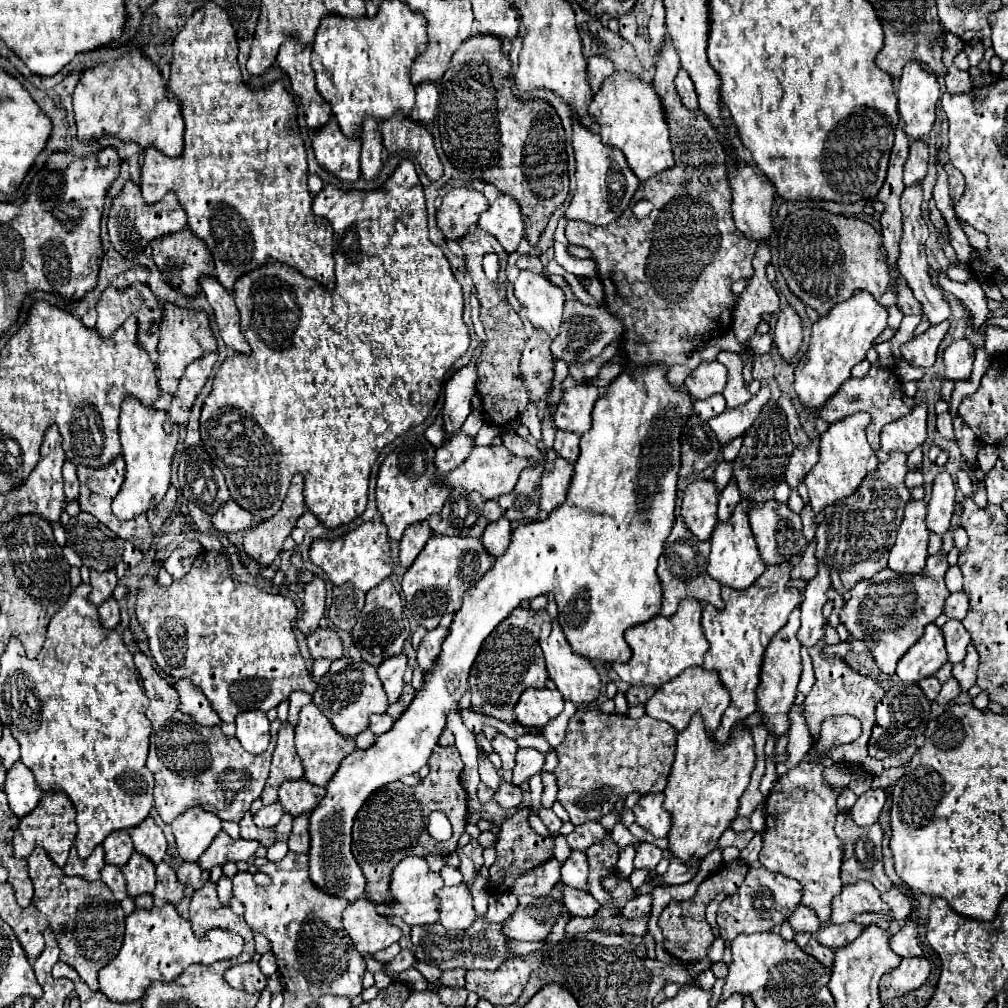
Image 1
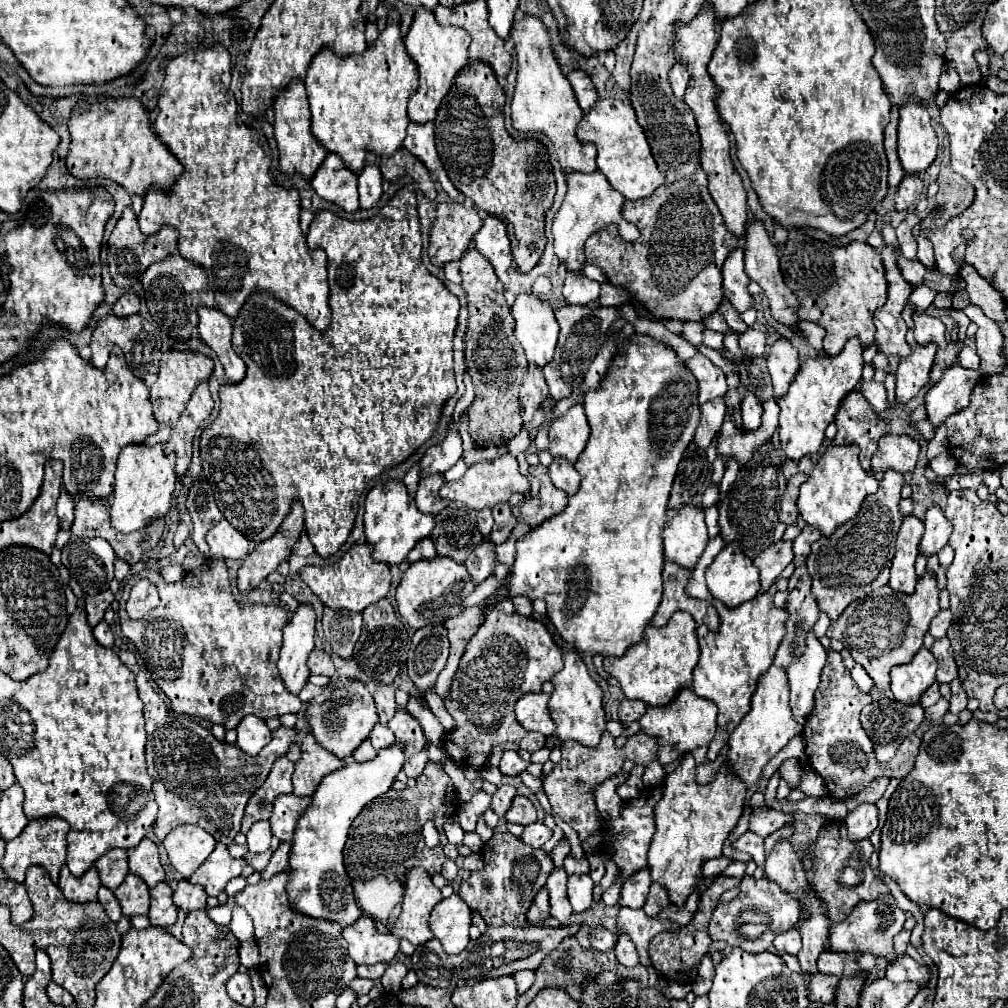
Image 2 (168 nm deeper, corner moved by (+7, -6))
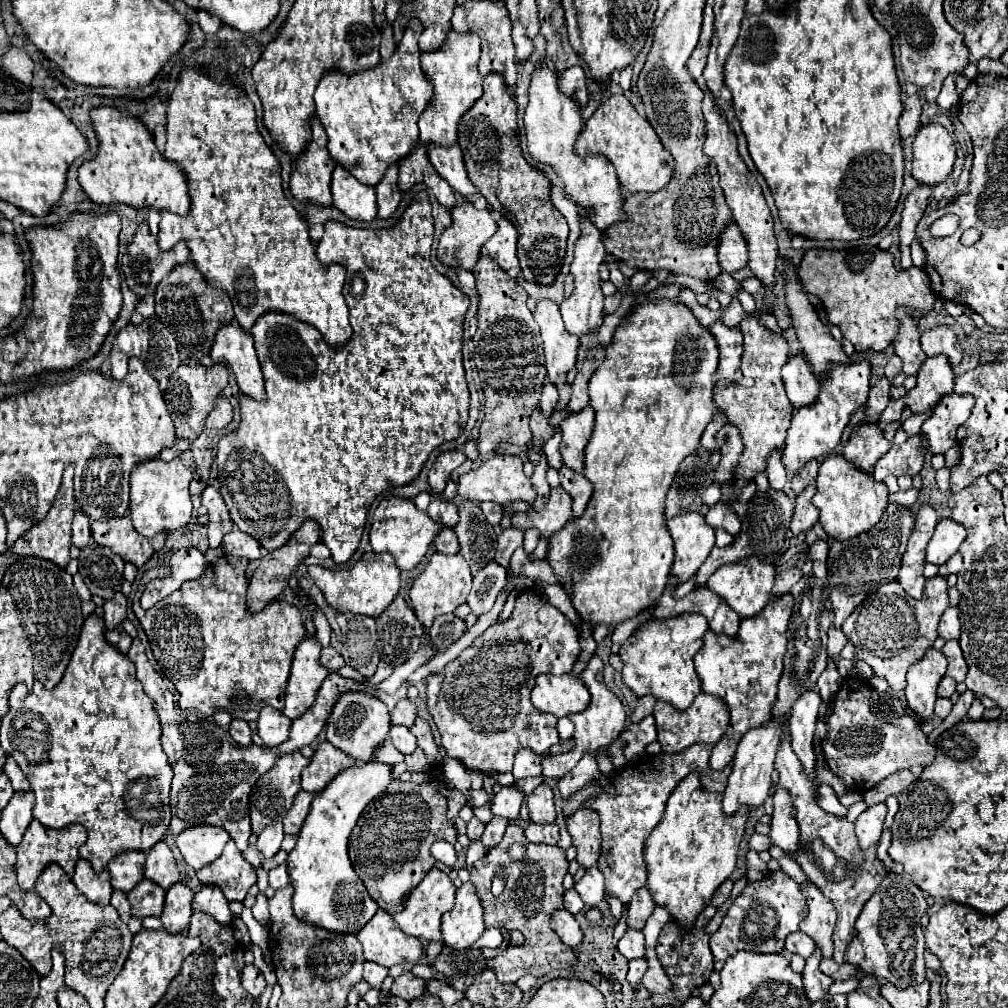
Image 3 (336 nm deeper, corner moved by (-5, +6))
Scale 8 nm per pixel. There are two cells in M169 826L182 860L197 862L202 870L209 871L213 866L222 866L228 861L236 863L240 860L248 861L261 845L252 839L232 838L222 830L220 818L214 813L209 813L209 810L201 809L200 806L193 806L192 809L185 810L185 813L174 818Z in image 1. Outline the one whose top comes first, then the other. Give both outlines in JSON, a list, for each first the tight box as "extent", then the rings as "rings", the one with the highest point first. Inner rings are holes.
[{"extent":[169,806,221,862],"rings":[[[193,806],[169,825],[182,860],[197,862],[220,830],[221,820],[209,810]]]},{"extent":[197,830,261,870],"rings":[[[220,830],[212,843],[209,844],[207,851],[201,854],[197,860],[200,869],[211,870],[213,866],[222,866],[228,861],[238,863],[240,860],[248,861],[261,844],[247,838],[232,838],[224,830]]]}]

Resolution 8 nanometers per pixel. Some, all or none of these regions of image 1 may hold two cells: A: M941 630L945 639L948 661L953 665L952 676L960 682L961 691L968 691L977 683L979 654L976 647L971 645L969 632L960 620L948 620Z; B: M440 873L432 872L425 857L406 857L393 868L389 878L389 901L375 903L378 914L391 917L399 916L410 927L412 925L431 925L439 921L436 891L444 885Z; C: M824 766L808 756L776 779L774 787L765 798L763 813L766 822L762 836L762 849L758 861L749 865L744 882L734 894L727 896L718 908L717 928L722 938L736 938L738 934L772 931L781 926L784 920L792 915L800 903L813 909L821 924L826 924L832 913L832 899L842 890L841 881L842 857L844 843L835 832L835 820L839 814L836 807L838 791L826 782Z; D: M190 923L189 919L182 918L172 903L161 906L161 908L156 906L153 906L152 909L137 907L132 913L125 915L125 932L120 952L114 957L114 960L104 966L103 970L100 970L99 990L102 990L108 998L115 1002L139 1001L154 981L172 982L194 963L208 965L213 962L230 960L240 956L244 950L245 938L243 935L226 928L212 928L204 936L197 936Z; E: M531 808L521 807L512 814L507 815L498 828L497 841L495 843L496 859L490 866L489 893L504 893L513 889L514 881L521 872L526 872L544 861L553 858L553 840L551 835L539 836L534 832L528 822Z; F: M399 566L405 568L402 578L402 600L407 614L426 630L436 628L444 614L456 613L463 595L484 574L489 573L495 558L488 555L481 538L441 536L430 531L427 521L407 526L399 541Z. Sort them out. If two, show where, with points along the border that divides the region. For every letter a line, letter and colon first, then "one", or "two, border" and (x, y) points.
A: two, border (970, 645), (965, 649), (963, 659), (952, 664)
B: one
C: two, border (758, 861), (771, 871), (779, 872), (795, 879), (800, 884), (801, 902)
D: one
E: one
F: two, border (433, 535), (425, 542), (415, 559), (405, 569)

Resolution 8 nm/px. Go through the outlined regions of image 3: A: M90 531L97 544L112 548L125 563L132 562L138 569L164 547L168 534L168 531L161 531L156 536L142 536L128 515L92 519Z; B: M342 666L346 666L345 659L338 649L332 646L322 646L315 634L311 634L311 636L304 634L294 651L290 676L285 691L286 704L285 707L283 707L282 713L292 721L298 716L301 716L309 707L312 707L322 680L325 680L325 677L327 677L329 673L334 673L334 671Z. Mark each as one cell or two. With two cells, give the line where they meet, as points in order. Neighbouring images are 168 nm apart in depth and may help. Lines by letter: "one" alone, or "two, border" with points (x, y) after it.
A: one
B: two, border (323, 646), (320, 649), (318, 661), (330, 672)

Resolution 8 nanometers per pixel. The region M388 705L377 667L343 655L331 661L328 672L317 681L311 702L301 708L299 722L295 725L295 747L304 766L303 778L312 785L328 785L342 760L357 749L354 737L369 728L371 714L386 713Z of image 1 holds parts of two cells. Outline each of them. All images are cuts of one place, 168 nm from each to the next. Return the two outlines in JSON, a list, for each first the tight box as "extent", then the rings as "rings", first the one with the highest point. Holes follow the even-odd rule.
[{"extent":[311,655,389,738],"rings":[[[343,655],[331,661],[328,672],[317,681],[317,689],[311,695],[311,701],[328,718],[333,729],[346,738],[354,738],[367,730],[371,714],[384,714],[389,705],[383,684],[378,678],[377,667],[365,660],[356,662]]]},{"extent":[295,701,357,787],"rings":[[[312,701],[300,710],[299,722],[295,725],[295,747],[304,766],[303,778],[312,785],[322,787],[328,785],[330,779],[334,777],[342,760],[357,749],[354,738],[341,737]]]}]

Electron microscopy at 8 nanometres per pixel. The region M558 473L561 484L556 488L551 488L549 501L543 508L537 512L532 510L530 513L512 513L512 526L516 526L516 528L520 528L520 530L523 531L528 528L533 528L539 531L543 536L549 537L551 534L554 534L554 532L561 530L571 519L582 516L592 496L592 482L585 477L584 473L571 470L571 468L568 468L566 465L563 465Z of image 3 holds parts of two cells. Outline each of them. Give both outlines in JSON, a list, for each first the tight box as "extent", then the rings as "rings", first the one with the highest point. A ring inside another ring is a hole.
[{"extent":[558,465,593,519],"rings":[[[566,465],[558,472],[560,486],[572,496],[572,519],[582,516],[593,492],[593,485],[582,472],[571,470]]]},{"extent":[512,486,572,537],"rings":[[[562,486],[551,488],[550,493],[549,501],[541,510],[512,513],[512,526],[523,531],[533,528],[546,537],[561,530],[572,519],[572,496]]]}]

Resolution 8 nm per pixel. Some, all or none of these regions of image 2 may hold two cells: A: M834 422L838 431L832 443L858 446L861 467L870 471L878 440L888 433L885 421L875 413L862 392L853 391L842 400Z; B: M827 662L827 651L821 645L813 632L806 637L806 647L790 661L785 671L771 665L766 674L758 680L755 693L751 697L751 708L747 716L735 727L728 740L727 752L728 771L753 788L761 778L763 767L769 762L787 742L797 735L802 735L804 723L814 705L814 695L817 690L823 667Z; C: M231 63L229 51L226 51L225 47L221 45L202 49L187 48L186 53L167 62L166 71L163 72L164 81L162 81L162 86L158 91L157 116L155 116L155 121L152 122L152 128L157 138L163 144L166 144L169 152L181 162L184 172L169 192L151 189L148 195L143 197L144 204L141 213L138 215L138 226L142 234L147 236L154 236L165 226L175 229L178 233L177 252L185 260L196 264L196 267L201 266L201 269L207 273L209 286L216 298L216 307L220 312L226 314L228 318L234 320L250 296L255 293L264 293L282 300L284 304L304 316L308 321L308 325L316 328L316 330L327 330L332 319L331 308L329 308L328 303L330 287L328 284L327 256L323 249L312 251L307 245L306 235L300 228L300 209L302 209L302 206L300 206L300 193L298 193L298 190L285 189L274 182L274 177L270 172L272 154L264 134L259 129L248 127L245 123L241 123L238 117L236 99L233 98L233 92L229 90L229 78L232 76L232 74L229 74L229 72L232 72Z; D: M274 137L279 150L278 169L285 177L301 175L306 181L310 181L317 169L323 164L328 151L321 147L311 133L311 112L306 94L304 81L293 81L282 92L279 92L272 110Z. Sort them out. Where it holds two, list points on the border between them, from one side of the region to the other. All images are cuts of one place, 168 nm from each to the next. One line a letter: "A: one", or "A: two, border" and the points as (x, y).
A: one
B: two, border (786, 671), (790, 712), (792, 717), (802, 724)
C: one
D: one

